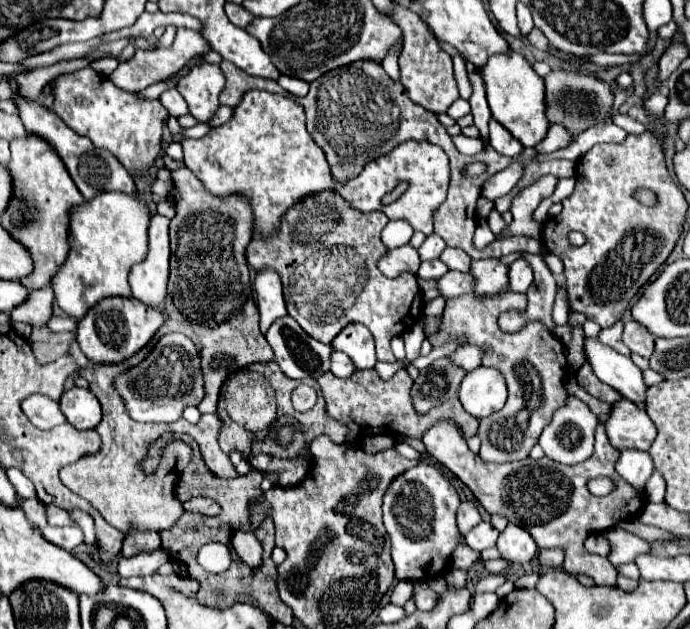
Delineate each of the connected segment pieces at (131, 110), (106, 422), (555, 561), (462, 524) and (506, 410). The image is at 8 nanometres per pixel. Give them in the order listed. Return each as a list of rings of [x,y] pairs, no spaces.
[[[91,67],[79,69],[69,75],[61,75],[55,79],[55,103],[53,111],[77,133],[83,137],[89,137],[91,143],[97,149],[105,149],[117,157],[117,161],[129,171],[129,173],[143,173],[149,171],[155,163],[155,159],[161,153],[161,141],[163,141],[163,127],[169,119],[167,109],[161,105],[159,99],[145,99],[137,93],[123,91],[115,87],[107,77],[95,73]]]
[[[125,363],[119,365],[101,365],[101,367],[85,367],[79,371],[81,377],[89,381],[89,389],[95,393],[103,407],[103,421],[97,425],[97,433],[101,435],[101,449],[91,455],[83,455],[77,463],[71,463],[69,467],[61,469],[61,481],[65,487],[69,487],[79,497],[87,499],[103,517],[107,523],[111,523],[115,529],[127,533],[131,525],[137,525],[141,529],[157,529],[157,531],[141,531],[131,529],[123,539],[121,555],[129,557],[137,551],[153,551],[161,543],[159,531],[171,529],[179,517],[183,515],[183,505],[175,499],[171,481],[167,475],[153,475],[147,477],[139,469],[139,461],[145,457],[145,451],[151,441],[155,441],[159,433],[159,423],[137,423],[125,415],[125,407],[121,403],[121,397],[117,391],[113,391],[113,375],[121,373],[125,369]]]
[[[541,549],[539,551],[541,565],[563,565],[563,559],[565,559],[563,549]]]
[[[471,501],[461,503],[461,507],[457,511],[457,527],[459,527],[459,533],[465,537],[479,521],[481,521],[481,515],[475,509],[475,505]]]
[[[501,291],[497,295],[485,295],[477,297],[475,293],[461,295],[455,299],[449,299],[445,305],[445,311],[441,315],[439,331],[431,337],[433,347],[445,345],[451,337],[461,339],[459,347],[475,345],[483,351],[481,365],[493,367],[501,371],[505,377],[509,397],[501,411],[481,419],[479,425],[479,437],[481,437],[481,451],[479,457],[491,463],[507,463],[507,461],[519,461],[525,459],[531,451],[531,447],[537,443],[543,427],[549,423],[553,411],[565,401],[565,347],[563,343],[549,331],[549,327],[541,321],[531,321],[517,333],[503,333],[497,325],[497,317],[503,311],[517,309],[525,311],[527,297],[523,293],[513,291]]]

